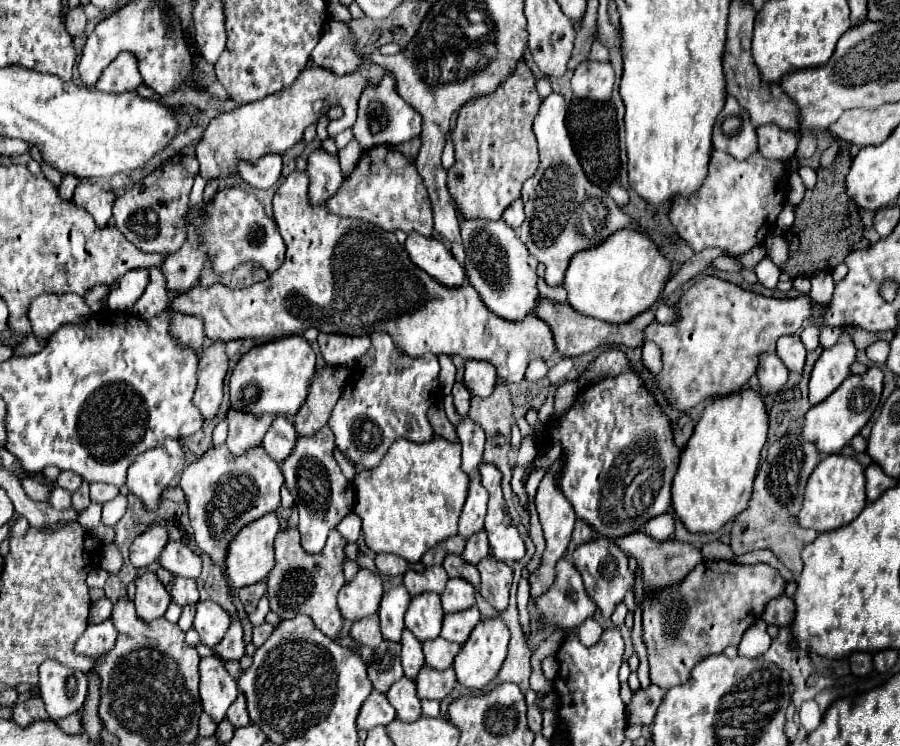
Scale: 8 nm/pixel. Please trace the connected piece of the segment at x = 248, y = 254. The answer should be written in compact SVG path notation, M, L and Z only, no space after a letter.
M236 186L222 188L214 194L210 202L204 202L202 210L204 210L204 216L200 226L194 226L188 216L184 218L188 236L182 248L174 254L168 254L158 266L166 278L166 286L170 292L176 292L176 294L188 292L190 288L198 286L202 272L206 268L206 262L210 262L212 272L216 276L224 276L226 272L232 272L242 262L256 264L270 274L280 268L286 252L284 240L278 234L276 222L264 212L262 202L256 198L252 190L244 190Z

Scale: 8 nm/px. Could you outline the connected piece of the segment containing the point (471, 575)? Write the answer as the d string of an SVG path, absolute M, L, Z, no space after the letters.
M448 554L448 556L444 558L444 564L442 564L442 566L444 566L444 570L448 572L450 578L464 578L464 580L468 580L474 588L480 586L480 574L478 574L476 566L466 564L460 556Z

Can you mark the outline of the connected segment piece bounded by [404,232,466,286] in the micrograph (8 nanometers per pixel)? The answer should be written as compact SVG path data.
M410 232L404 250L414 260L416 266L420 266L424 272L428 272L432 278L436 278L440 284L446 286L462 286L466 272L460 268L460 264L454 260L452 252L438 240L426 238L418 232Z

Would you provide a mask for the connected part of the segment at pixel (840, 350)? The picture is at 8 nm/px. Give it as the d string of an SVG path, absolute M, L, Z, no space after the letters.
M844 332L840 342L834 348L828 348L820 354L818 362L814 364L812 378L810 378L810 404L820 404L826 400L848 376L850 366L856 360L856 348L848 334Z

